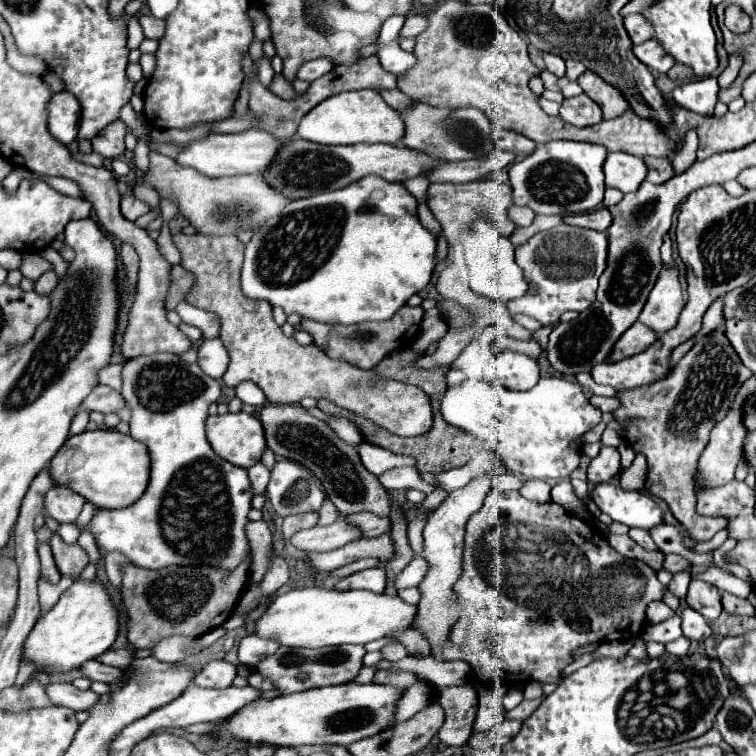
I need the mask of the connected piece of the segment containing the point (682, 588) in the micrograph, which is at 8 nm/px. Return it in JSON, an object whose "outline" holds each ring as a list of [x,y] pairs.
{"outline":[[[681,571],[681,573],[675,573],[671,583],[669,583],[669,589],[677,595],[677,597],[685,597],[687,593],[687,579],[689,579],[689,571]]]}

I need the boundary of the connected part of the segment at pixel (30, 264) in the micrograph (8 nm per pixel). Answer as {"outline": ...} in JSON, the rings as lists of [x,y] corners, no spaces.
{"outline":[[[23,253],[23,261],[21,261],[21,267],[19,267],[23,277],[29,277],[31,281],[35,281],[39,277],[39,273],[43,273],[47,269],[53,269],[53,267],[43,257],[39,257],[37,253]]]}

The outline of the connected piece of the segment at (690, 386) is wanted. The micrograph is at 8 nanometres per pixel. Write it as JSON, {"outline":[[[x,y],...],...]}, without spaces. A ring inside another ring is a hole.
{"outline":[[[723,331],[699,337],[693,349],[677,363],[665,381],[627,389],[619,393],[621,407],[613,413],[619,423],[627,427],[627,443],[645,453],[647,477],[645,491],[663,499],[673,517],[693,541],[711,539],[719,529],[727,527],[723,517],[705,517],[695,511],[695,469],[701,451],[709,441],[709,431],[729,411],[737,391],[753,373],[739,361]],[[635,417],[633,423],[625,419]]]}

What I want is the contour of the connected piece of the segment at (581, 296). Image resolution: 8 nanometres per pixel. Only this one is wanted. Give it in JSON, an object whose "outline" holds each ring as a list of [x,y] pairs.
{"outline":[[[559,225],[549,231],[533,235],[527,243],[515,247],[515,263],[523,269],[523,277],[529,285],[537,285],[537,291],[527,291],[523,297],[509,301],[511,315],[523,313],[535,317],[541,325],[557,325],[565,311],[581,313],[595,301],[597,279],[605,269],[607,237],[603,231],[591,231],[581,227]]]}

